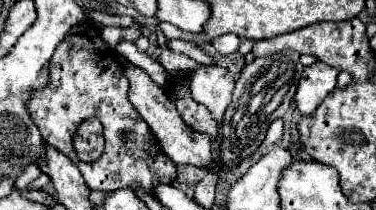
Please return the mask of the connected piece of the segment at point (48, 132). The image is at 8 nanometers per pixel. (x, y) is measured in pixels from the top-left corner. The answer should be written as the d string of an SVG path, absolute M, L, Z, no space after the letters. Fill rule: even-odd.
M80 22L80 26L68 30L50 58L48 86L34 90L26 106L44 142L64 152L80 168L90 190L112 192L128 186L152 192L160 182L172 184L176 180L176 164L166 154L152 154L152 142L156 140L150 126L128 102L128 78L124 78L122 64L116 52L102 42L100 30L90 26L90 22ZM88 118L104 122L104 152L94 162L80 162L72 146L72 136L80 122Z

